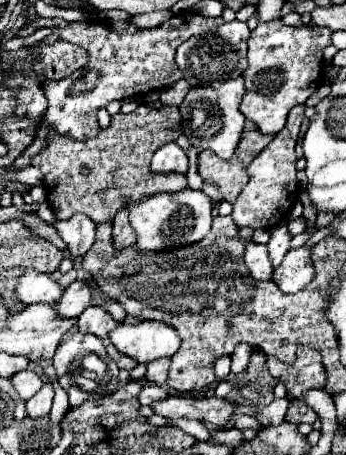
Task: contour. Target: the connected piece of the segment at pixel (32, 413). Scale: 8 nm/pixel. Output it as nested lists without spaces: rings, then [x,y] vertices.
[[[45,383],[29,401],[27,401],[27,415],[29,417],[43,417],[51,411],[53,403],[53,385]]]

